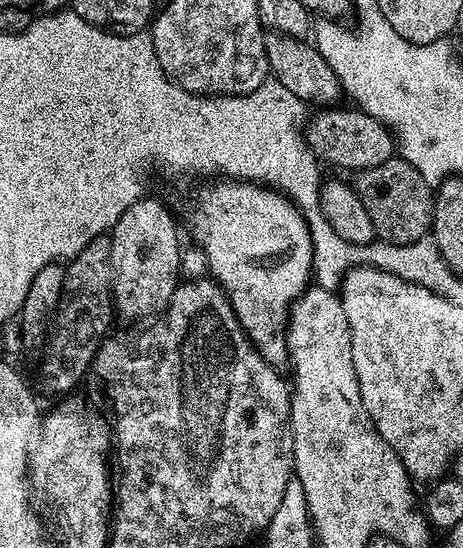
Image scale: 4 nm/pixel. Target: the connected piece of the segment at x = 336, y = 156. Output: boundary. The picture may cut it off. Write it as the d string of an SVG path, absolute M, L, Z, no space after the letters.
M340 106L325 107L313 120L311 117L303 125L304 141L316 155L317 161L324 163L325 160L336 168L353 168L353 173L359 174L366 168L382 166L382 162L393 159L394 136L386 123L351 107L336 107Z

